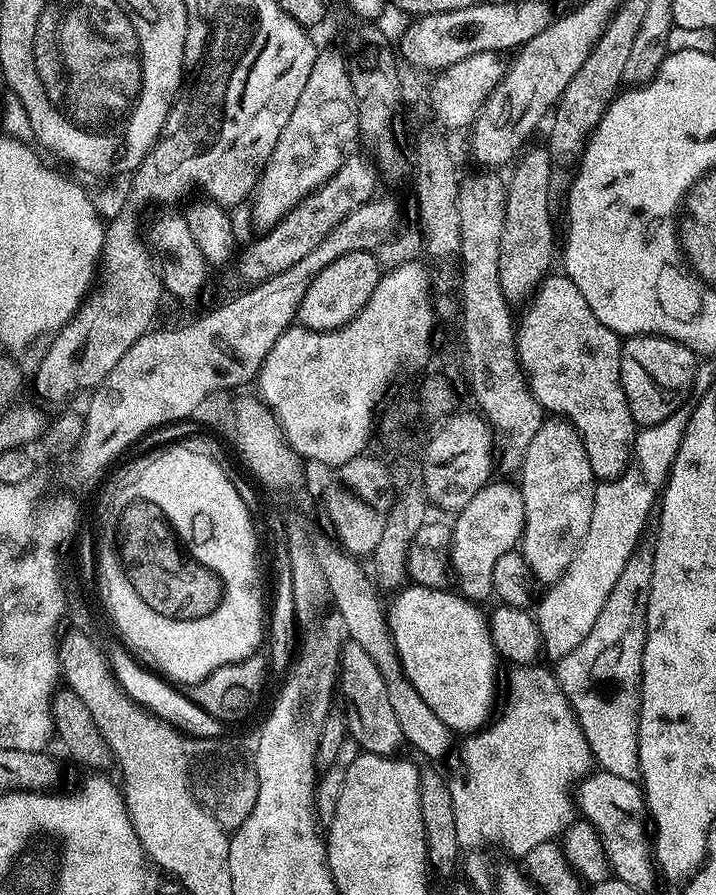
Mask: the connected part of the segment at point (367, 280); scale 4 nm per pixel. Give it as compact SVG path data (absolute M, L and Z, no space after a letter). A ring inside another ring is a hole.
M371 252L358 254L342 254L338 262L330 262L322 274L310 282L310 290L306 290L306 298L302 298L298 320L305 328L313 328L319 332L329 332L340 328L353 320L370 302L370 294L374 294L374 286L378 286L382 275L382 267Z

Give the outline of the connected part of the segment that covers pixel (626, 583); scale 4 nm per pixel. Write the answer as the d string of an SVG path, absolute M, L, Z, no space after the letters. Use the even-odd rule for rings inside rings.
M636 551L626 564L626 570L603 607L592 633L554 668L556 678L586 734L586 742L590 742L593 761L603 771L634 781L640 780L640 683L646 614L653 578L654 558L651 551Z

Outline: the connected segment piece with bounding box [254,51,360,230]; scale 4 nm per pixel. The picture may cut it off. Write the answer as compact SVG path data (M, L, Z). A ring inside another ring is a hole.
M321 51L317 55L314 70L310 70L310 78L306 78L306 87L298 97L298 106L294 106L294 114L290 114L290 122L286 122L266 162L258 184L260 201L254 214L260 230L273 228L302 198L321 188L342 166L344 157L353 151L352 143L360 136L358 106L350 86L348 65L337 52Z

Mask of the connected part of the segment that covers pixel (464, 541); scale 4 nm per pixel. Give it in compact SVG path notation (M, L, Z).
M491 481L480 489L465 508L457 511L452 529L451 571L459 595L465 600L481 602L493 595L494 562L502 554L513 551L524 535L524 510L522 496L517 485Z

